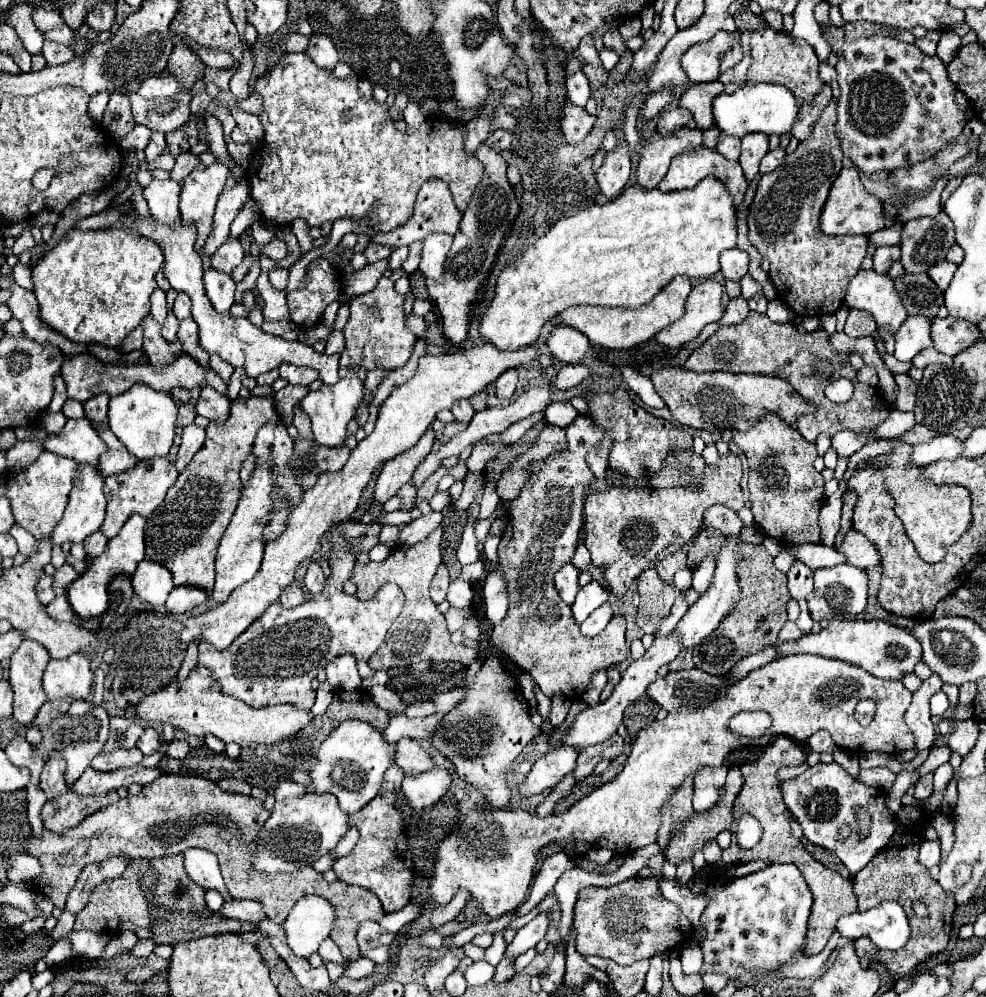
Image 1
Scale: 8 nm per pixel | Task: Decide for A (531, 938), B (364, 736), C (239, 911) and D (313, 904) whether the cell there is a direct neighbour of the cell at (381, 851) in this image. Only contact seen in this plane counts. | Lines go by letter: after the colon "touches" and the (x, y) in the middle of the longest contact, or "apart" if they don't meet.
A: apart
B: touches (377, 792)
C: apart
D: apart

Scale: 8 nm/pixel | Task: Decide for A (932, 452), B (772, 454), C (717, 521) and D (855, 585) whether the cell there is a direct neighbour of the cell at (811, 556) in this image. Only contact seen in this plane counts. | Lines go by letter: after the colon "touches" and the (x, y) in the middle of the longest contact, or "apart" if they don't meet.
A: apart
B: touches (802, 543)
C: apart
D: touches (831, 566)

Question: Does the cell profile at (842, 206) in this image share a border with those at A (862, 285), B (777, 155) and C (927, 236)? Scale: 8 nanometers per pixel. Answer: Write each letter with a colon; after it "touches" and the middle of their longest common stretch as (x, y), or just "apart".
A: apart
B: apart
C: apart

